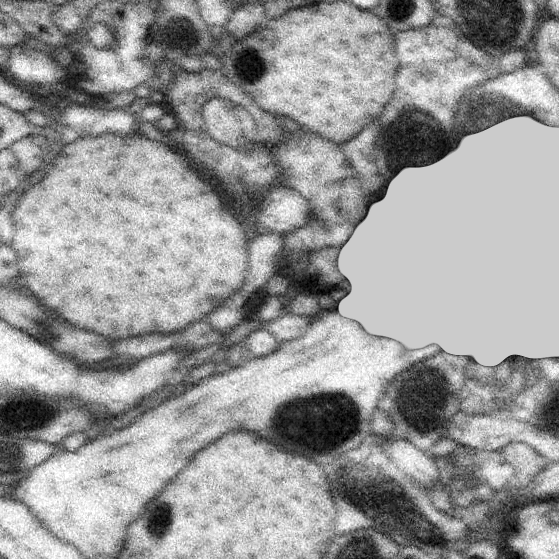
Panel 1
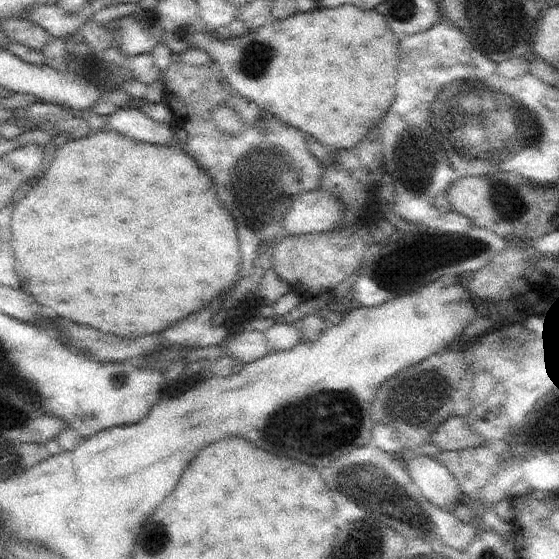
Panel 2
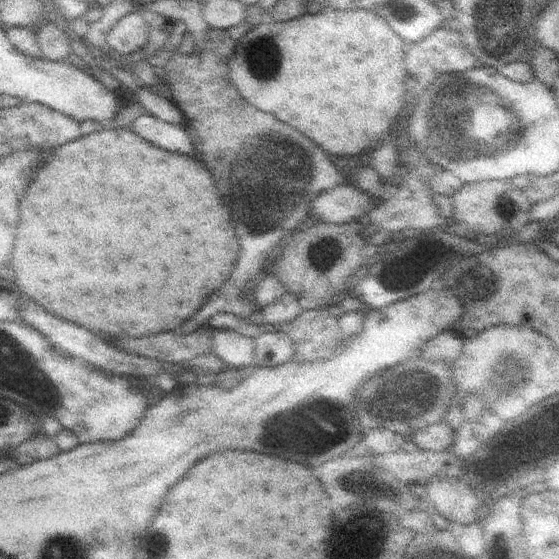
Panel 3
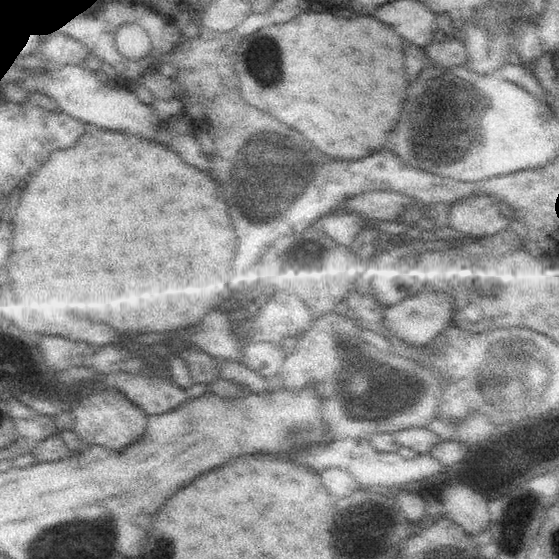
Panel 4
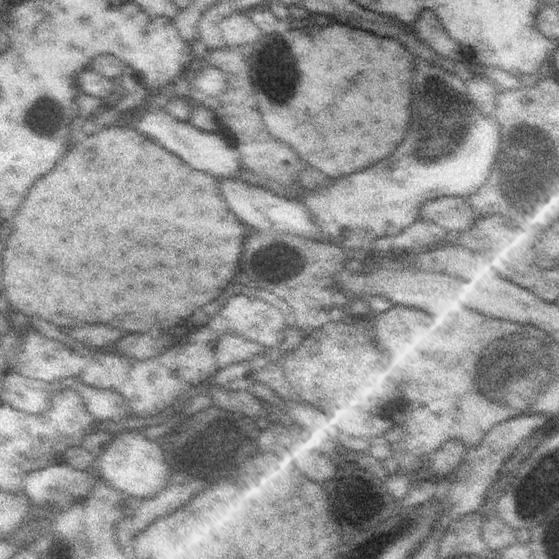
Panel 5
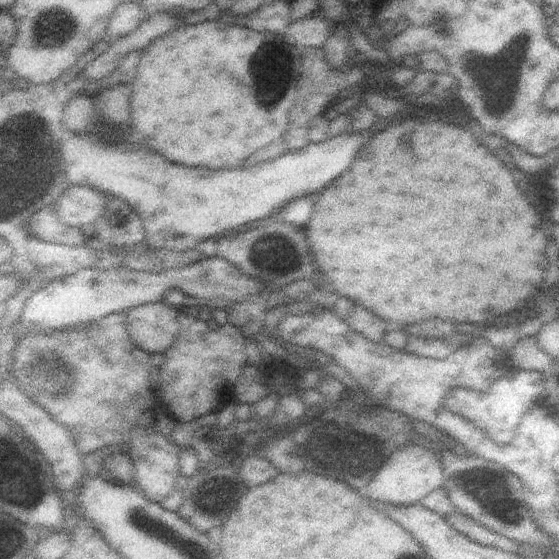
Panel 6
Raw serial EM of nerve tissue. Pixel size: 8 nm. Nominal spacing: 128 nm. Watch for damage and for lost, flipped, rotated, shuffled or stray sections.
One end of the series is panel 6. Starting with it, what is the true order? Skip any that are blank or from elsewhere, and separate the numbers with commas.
6, 5, 4, 3, 2, 1

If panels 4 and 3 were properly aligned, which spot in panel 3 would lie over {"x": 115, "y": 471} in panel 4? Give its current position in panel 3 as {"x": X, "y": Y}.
{"x": 110, "y": 471}

